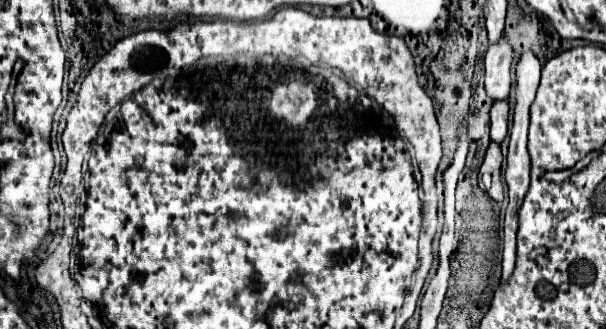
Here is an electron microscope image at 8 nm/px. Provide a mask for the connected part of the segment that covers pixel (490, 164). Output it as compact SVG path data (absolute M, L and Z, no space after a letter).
M490 143L488 151L486 151L486 157L484 157L484 163L480 167L478 185L496 203L502 203L502 199L504 199L504 185L502 185L502 177L500 177L500 167L502 167L500 147L496 147L494 143Z

